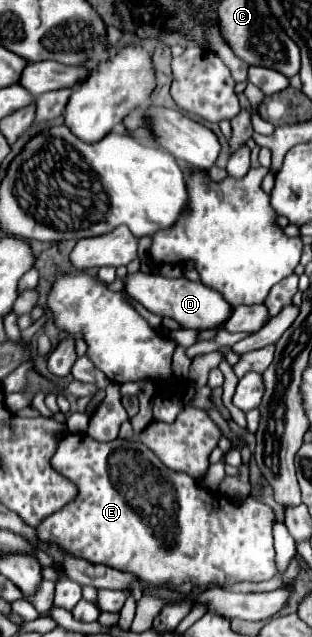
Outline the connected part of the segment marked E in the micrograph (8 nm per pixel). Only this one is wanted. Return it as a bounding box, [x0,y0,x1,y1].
[39,435,277,585]

